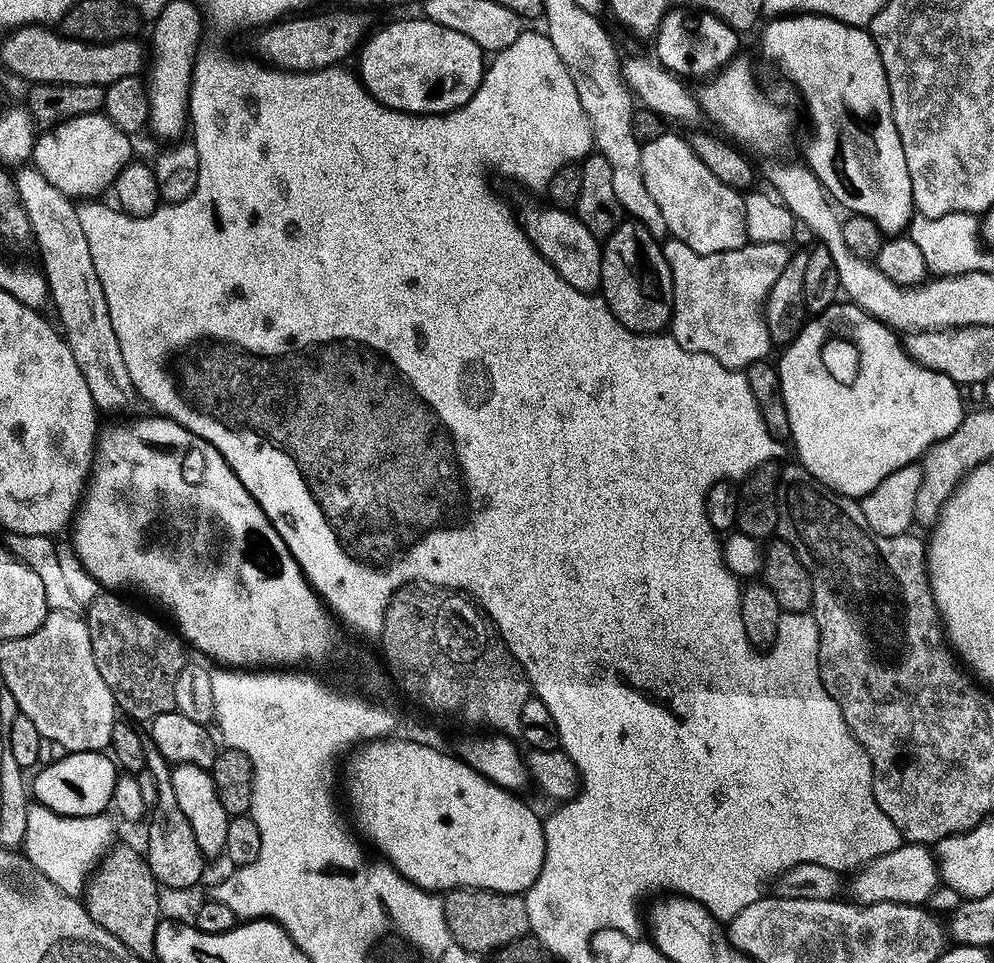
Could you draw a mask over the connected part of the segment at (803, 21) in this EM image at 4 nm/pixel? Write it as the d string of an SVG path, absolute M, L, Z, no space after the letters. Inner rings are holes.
M789 14L769 19L769 21L769 24L764 28L764 33L760 36L760 48L764 51L765 58L770 63L777 64L784 71L785 78L800 91L800 96L804 99L804 108L808 111L808 124L812 127L812 133L809 134L808 145L804 148L805 158L803 157L803 159L806 161L806 167L816 175L824 191L837 205L848 204L847 211L849 213L870 218L880 227L880 231L884 233L885 237L891 238L901 235L909 227L914 215L912 183L910 182L910 170L906 166L906 153L902 150L902 138L898 138L898 126L894 126L894 114L890 102L890 86L886 78L886 70L882 66L878 46L872 41L871 31L856 28L852 24L843 24L829 16L815 14Z

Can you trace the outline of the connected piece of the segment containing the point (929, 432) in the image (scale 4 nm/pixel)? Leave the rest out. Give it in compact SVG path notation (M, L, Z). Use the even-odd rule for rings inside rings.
M837 302L825 312L813 315L781 352L784 353L781 354L780 360L778 359L778 367L782 382L782 398L786 402L786 410L790 418L790 430L792 431L790 440L791 443L796 443L796 452L800 455L797 456L799 463L803 464L812 479L822 482L825 488L833 488L843 496L859 498L870 494L870 490L874 490L874 486L878 486L878 482L882 482L886 474L894 474L894 470L902 466L917 463L930 446L934 446L942 438L950 438L950 434L954 434L954 430L958 430L958 426L964 421L966 407L964 408L964 400L960 397L961 385L946 378L946 374L930 370L912 359L905 352L901 337L887 324L875 320L869 312L863 312L857 304Z

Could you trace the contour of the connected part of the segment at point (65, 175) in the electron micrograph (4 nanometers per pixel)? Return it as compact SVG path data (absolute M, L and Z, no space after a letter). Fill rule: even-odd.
M100 112L88 115L61 119L58 124L41 131L36 137L36 144L33 146L31 163L50 182L50 186L58 186L62 194L71 196L73 201L88 202L93 198L100 198L103 192L107 193L112 184L118 178L118 174L133 159L132 144L129 133L118 130L110 118Z

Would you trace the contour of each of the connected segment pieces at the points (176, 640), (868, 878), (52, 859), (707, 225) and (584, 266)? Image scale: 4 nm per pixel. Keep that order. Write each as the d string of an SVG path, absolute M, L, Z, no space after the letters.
M104 590L86 606L94 662L116 701L128 700L128 712L134 719L151 722L158 714L177 711L174 686L186 663L186 644L171 627L159 624L150 613L127 604L120 596Z
M901 843L900 847L890 850L890 854L882 854L878 858L869 860L867 864L855 869L852 876L852 896L851 899L858 904L881 904L890 902L891 904L914 904L923 905L924 900L928 900L936 892L936 884L941 883L940 869L936 867L936 858L931 847L923 844Z
M33 803L26 814L23 855L42 874L46 874L54 886L61 888L68 896L79 897L85 891L90 873L100 863L104 853L113 847L112 824L108 818L104 814L60 816L46 806Z
M666 130L662 138L643 145L640 153L646 189L662 210L668 231L675 239L686 242L698 254L738 250L749 243L744 196L714 178L683 135L675 136L672 130Z
M532 204L525 210L524 216L522 212L522 223L528 239L554 266L554 270L558 270L561 278L574 286L574 290L595 293L602 282L601 241L594 234L590 234L590 230L586 230L584 223L571 211L555 206L547 207L539 208Z

